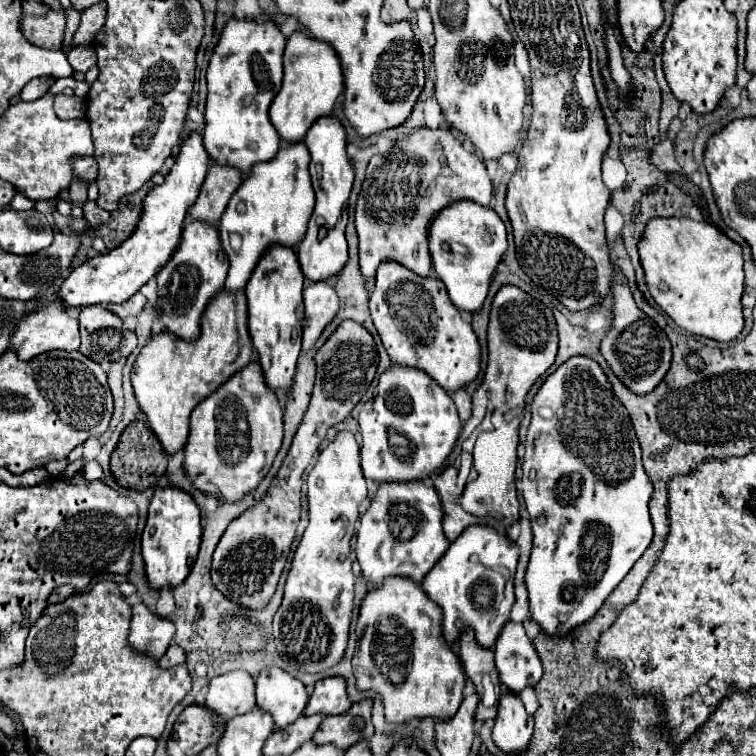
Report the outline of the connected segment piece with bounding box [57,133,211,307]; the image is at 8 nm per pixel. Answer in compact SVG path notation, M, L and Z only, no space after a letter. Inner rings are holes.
M191 133L191 137L187 137L185 143L181 145L175 165L165 177L165 183L153 187L145 197L143 215L135 233L117 249L109 251L105 257L89 259L83 265L75 267L69 273L69 277L65 277L57 293L59 299L67 307L85 307L95 303L123 303L133 293L137 293L171 259L173 249L179 245L187 209L197 201L209 163L211 159L203 147L201 135Z

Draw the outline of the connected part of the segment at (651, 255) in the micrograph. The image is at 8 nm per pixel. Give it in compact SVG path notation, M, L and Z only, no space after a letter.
M687 217L651 219L639 241L645 281L655 303L683 329L715 341L731 341L743 329L741 295L743 295L743 255L741 247L721 233L715 225Z

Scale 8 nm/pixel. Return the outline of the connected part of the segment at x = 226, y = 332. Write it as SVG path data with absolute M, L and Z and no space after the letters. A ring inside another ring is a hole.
M223 289L223 293L219 293L219 297L211 301L211 305L207 305L207 311L203 313L203 321L201 321L201 335L197 341L189 343L189 341L177 339L171 333L161 333L149 339L149 343L143 347L143 351L139 353L133 365L131 381L133 381L133 391L139 403L139 409L145 413L145 421L149 429L157 435L159 443L163 443L163 449L167 455L173 455L185 447L189 437L189 417L191 417L191 411L197 407L197 403L209 397L233 373L241 371L251 359L253 359L253 345L247 331L247 299L243 291L227 293Z

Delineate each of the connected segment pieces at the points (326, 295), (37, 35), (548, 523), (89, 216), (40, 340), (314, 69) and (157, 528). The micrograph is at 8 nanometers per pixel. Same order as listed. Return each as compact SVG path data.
M307 283L303 289L305 321L303 321L303 351L309 351L323 329L333 321L339 311L339 297L327 283Z
M51 9L43 17L23 15L21 29L33 45L47 47L47 49L61 49L63 47L63 31L65 31L65 11Z
M581 355L571 357L555 373L551 373L547 377L543 387L535 395L535 401L531 405L531 425L529 425L529 433L527 433L525 459L523 459L521 469L523 469L521 491L523 491L523 497L525 497L525 505L527 505L527 511L531 515L531 527L533 527L533 549L531 549L531 559L529 559L527 573L525 573L525 585L527 585L527 591L529 591L531 619L535 623L539 623L539 627L545 635L565 637L575 627L591 621L591 617L597 615L597 611L601 609L605 599L623 581L623 577L631 571L635 561L645 553L645 549L651 545L651 539L653 539L653 525L651 525L649 507L647 507L647 503L653 495L653 485L651 485L651 479L647 479L647 473L641 465L639 441L637 441L637 435L633 431L633 425L631 425L631 419L629 419L625 407L621 405L621 401L617 397L613 397L613 389L607 381L603 369L593 359L581 357Z
M87 201L87 203L83 205L83 213L85 213L83 217L87 219L87 223L89 223L91 229L97 229L99 225L103 225L103 223L109 221L109 213L103 211L103 209L99 209L95 201Z
M51 301L45 309L31 313L27 317L23 317L13 333L11 333L11 341L9 341L9 351L15 351L19 361L31 361L33 357L45 353L45 351L53 351L53 349L61 349L61 351L73 351L79 349L79 325L77 325L77 313L69 313L69 309L59 301Z
M295 31L287 39L283 59L285 59L285 77L279 93L271 101L269 119L285 143L299 143L305 139L305 133L317 119L331 115L333 105L339 93L343 91L343 73L339 57L331 49L331 45L311 39L303 31Z
M157 487L155 495L149 505L149 519L141 537L141 553L145 561L145 577L147 585L155 591L163 587L177 587L181 585L199 551L201 543L201 513L195 501L177 487Z

